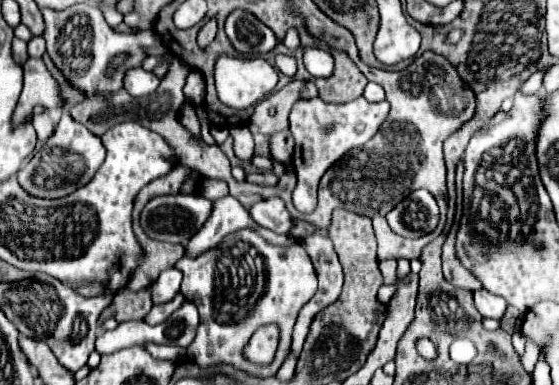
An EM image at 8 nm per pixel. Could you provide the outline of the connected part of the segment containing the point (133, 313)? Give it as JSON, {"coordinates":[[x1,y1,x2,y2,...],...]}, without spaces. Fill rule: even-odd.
{"coordinates":[[124,287,114,295,114,301,110,303,110,307,102,311,98,319,98,327,102,327,102,323,110,317,118,321,140,321,148,315,150,309,152,309,150,287,140,291,130,291,128,287]]}

